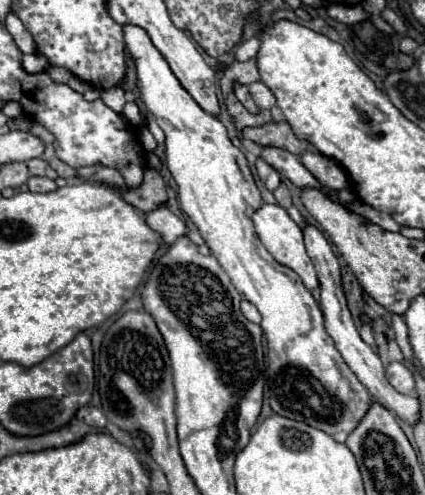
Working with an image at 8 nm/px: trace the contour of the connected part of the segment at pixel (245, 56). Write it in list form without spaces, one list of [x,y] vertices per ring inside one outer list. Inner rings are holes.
[[[252,37],[252,39],[248,39],[248,41],[242,41],[242,43],[238,43],[238,47],[236,47],[234,59],[236,59],[236,61],[248,61],[248,59],[252,59],[252,57],[258,53],[258,47],[260,47],[260,39],[258,39],[258,37]]]

